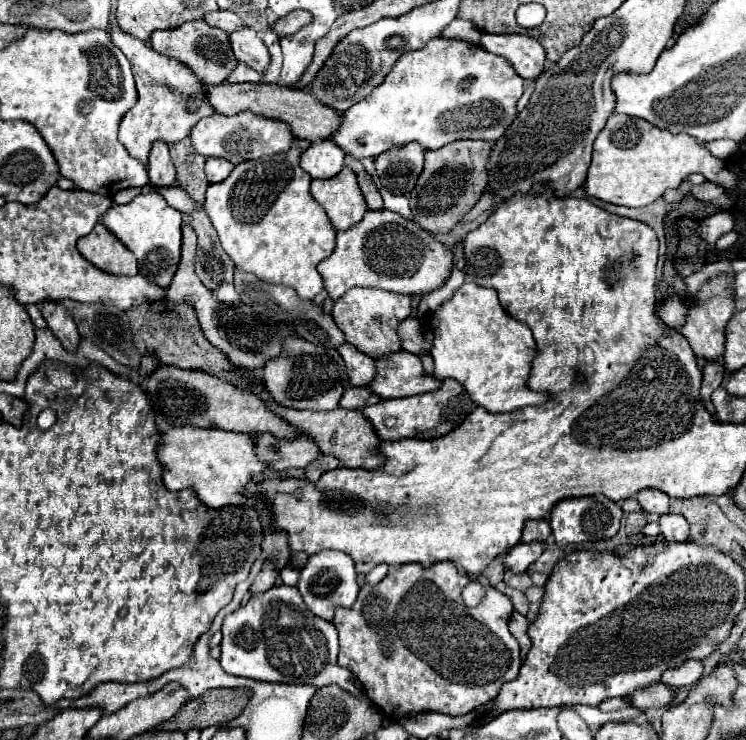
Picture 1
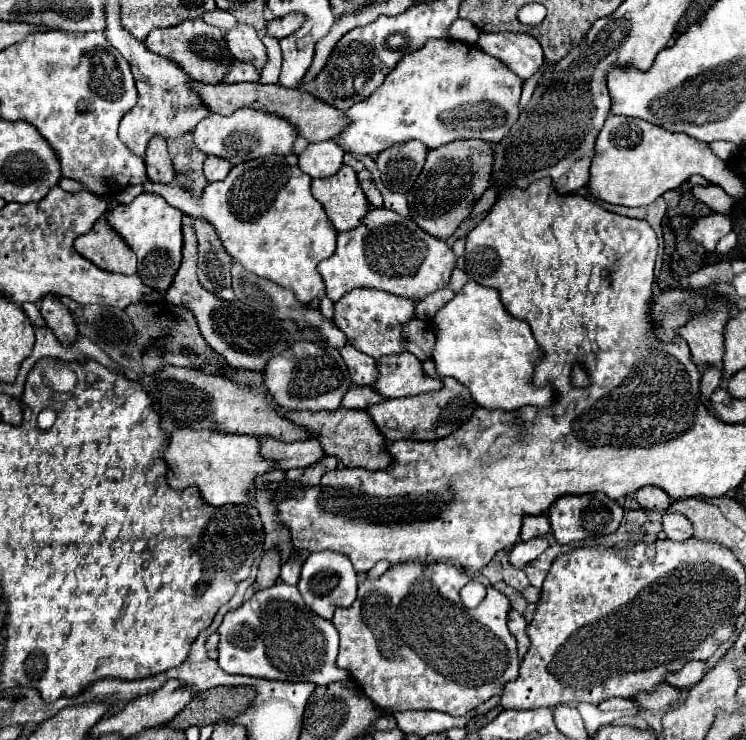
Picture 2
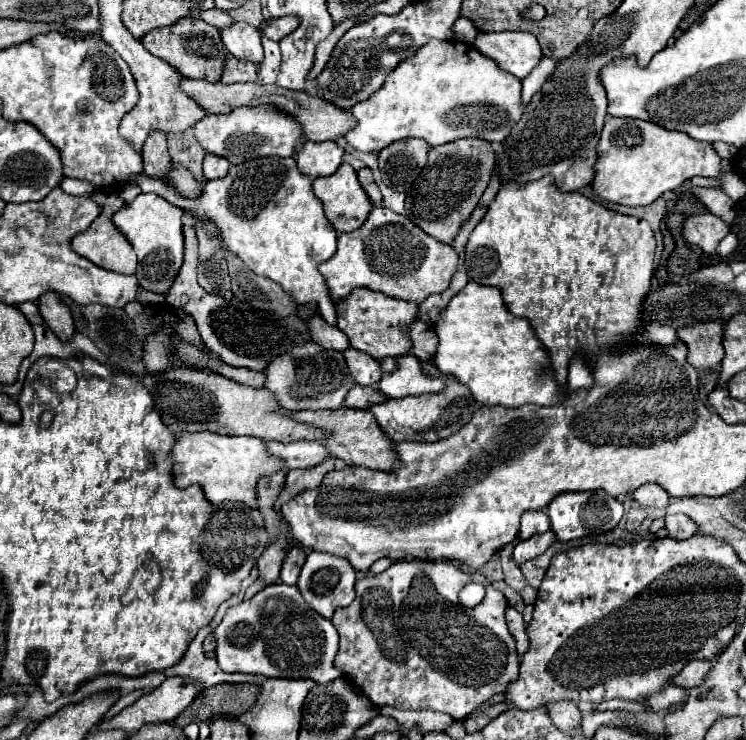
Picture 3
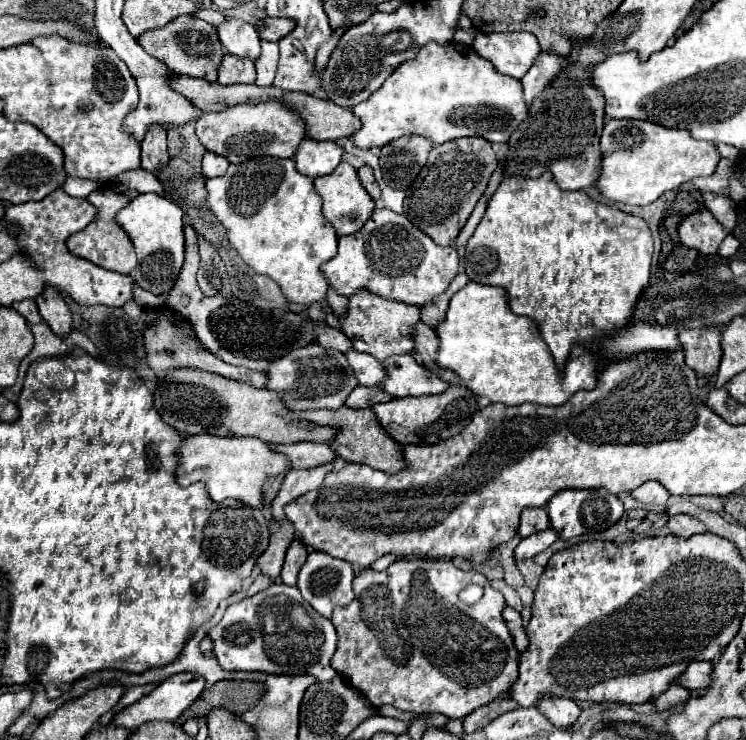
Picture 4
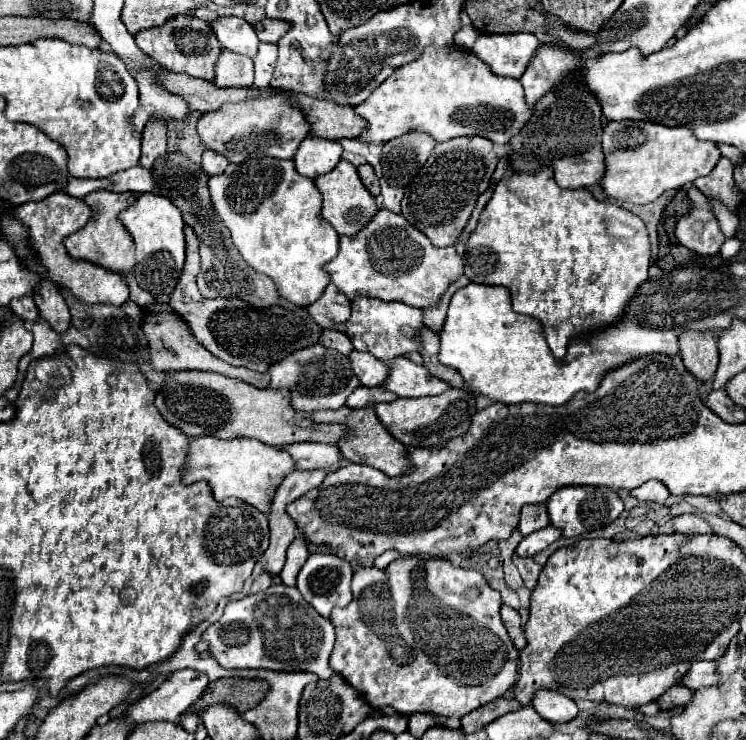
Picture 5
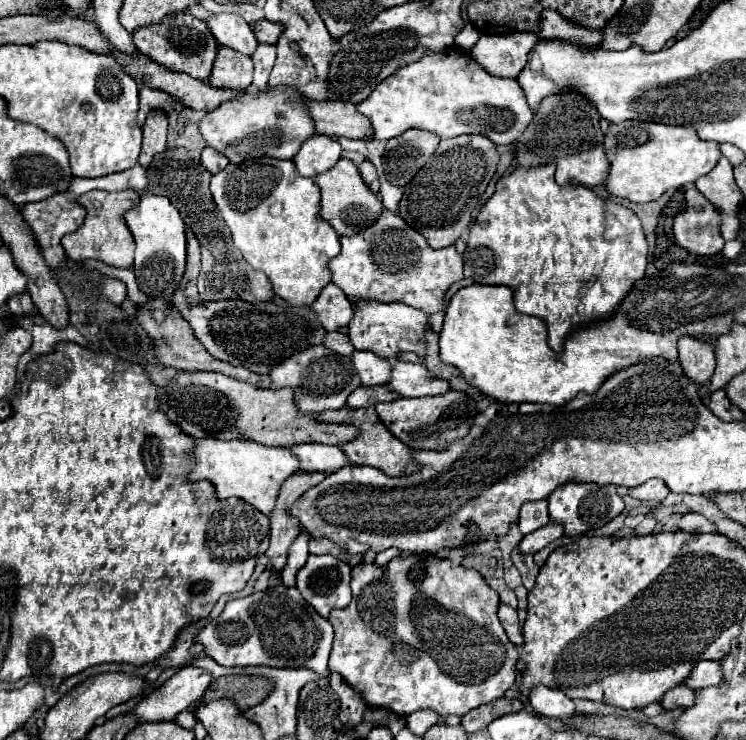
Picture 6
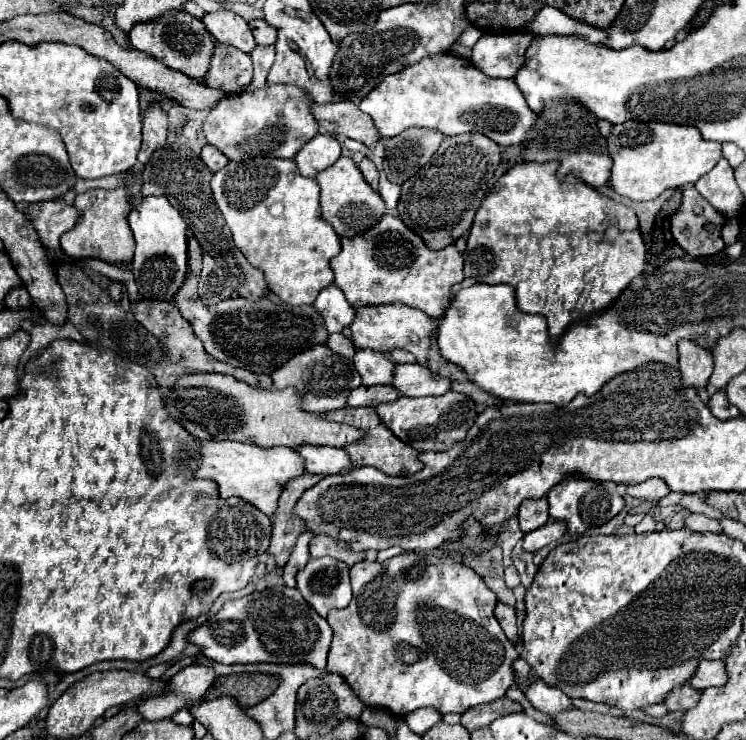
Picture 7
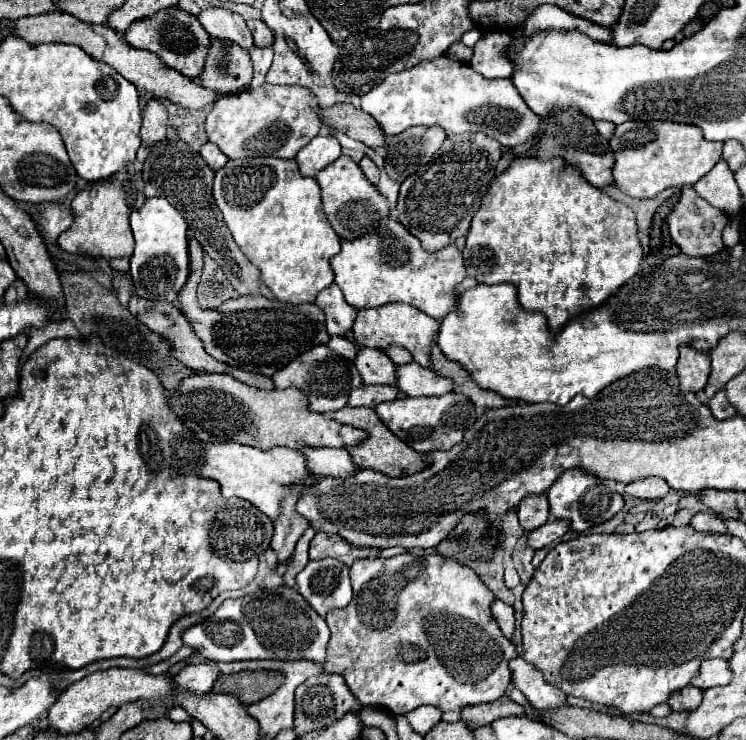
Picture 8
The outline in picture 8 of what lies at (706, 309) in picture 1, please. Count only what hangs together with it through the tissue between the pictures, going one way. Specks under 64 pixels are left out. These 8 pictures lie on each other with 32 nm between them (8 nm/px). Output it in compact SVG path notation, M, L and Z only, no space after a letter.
M680 348L680 358L676 364L676 376L682 392L700 392L706 386L710 372L708 356L692 352L692 348Z

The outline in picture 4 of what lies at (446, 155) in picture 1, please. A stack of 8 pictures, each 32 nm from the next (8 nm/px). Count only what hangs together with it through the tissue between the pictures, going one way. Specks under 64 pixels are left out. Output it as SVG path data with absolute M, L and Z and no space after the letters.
M478 136L474 138L456 138L432 148L426 166L416 176L410 186L408 196L404 198L406 218L428 234L438 246L452 246L460 228L470 218L478 198L484 194L492 172L496 170L498 158L488 140Z

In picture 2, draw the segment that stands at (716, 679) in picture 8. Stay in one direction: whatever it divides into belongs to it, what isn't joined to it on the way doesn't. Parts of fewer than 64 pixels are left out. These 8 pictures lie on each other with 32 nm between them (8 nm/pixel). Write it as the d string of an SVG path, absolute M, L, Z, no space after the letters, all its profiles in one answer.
M690 660L680 672L674 672L672 676L668 676L666 682L676 688L692 688L704 678L704 674L706 674L706 662Z

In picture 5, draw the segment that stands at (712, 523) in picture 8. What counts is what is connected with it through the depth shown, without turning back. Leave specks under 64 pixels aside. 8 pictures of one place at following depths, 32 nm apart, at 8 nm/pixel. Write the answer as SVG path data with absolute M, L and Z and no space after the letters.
M682 514L674 518L674 532L680 534L708 534L712 532L712 526L698 514Z

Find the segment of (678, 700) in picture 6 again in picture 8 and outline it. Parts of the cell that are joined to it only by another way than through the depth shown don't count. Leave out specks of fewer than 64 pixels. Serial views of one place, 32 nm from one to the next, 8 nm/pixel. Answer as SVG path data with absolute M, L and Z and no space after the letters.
M688 686L684 688L684 692L676 692L676 696L672 696L672 700L668 700L668 704L672 706L672 710L694 710L698 708L698 704L702 702L704 690L696 688L696 686Z

